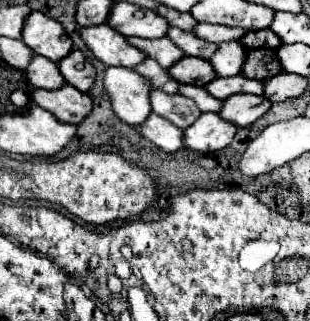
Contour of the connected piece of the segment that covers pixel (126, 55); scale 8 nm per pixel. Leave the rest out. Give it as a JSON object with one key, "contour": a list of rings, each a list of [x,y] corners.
{"contour":[[[107,23],[99,27],[83,27],[81,35],[89,49],[95,53],[95,57],[105,65],[135,67],[147,59],[141,49],[129,45],[127,37],[109,27]]]}

